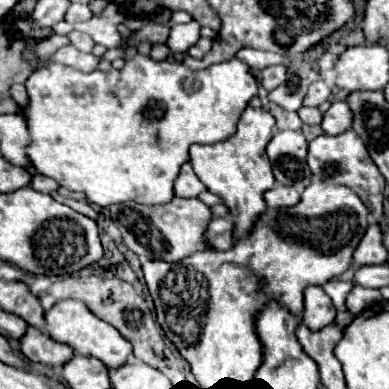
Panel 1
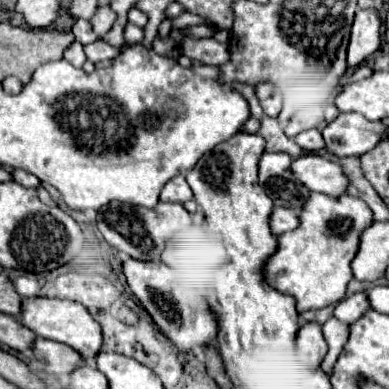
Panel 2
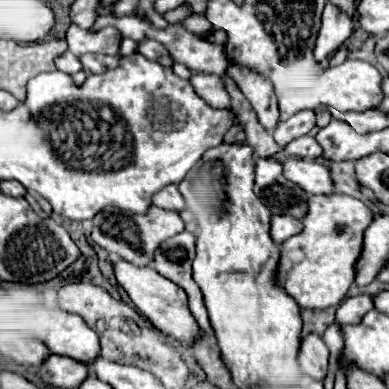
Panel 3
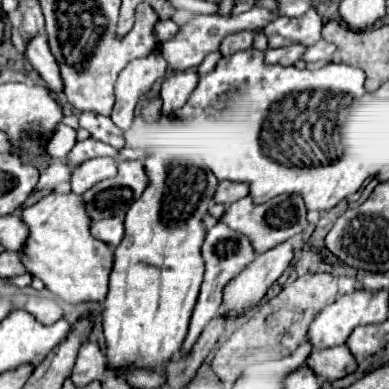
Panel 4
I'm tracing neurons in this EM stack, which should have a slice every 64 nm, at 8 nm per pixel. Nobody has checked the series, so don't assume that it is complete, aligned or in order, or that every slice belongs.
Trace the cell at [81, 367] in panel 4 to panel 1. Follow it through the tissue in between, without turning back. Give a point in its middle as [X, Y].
[319, 314]

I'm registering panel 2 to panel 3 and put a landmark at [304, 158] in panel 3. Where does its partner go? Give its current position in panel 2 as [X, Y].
[310, 152]

